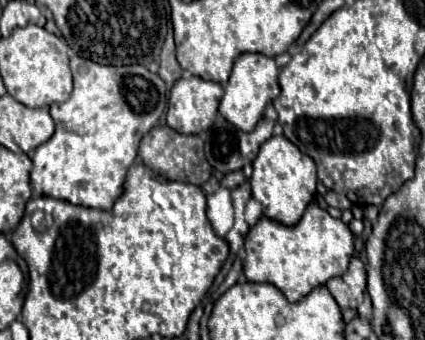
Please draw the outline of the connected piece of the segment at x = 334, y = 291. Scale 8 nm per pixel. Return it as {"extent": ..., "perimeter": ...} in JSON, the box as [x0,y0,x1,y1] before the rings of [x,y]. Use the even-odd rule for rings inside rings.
{"extent":[327,257,365,309],"perimeter":[[[353,257],[349,263],[347,273],[333,277],[327,281],[327,287],[341,309],[351,307],[357,309],[363,301],[363,289],[365,289],[365,265]]]}

